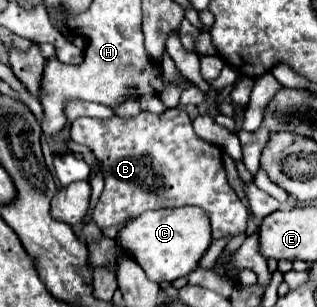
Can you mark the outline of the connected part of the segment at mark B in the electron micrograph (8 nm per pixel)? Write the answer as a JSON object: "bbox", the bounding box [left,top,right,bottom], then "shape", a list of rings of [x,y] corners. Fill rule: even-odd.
{"bbox":[70,108,248,240],"shape":[[[170,108],[160,116],[150,114],[150,112],[140,112],[134,118],[112,116],[110,120],[78,118],[70,124],[70,138],[76,144],[88,146],[100,162],[100,170],[104,176],[104,190],[92,212],[92,218],[100,228],[118,226],[126,222],[128,218],[140,216],[142,210],[198,206],[198,208],[204,208],[204,212],[210,218],[212,240],[220,240],[226,236],[238,236],[246,232],[248,210],[226,180],[226,170],[222,164],[222,150],[194,134],[192,122],[184,110]]]}

